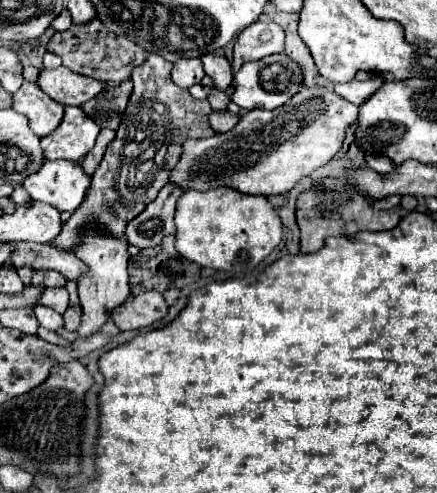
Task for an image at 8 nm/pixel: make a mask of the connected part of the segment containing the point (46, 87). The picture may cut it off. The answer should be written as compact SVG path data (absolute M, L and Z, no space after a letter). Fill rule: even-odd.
M66 67L42 69L36 83L60 105L82 105L108 87L108 83L74 73Z

